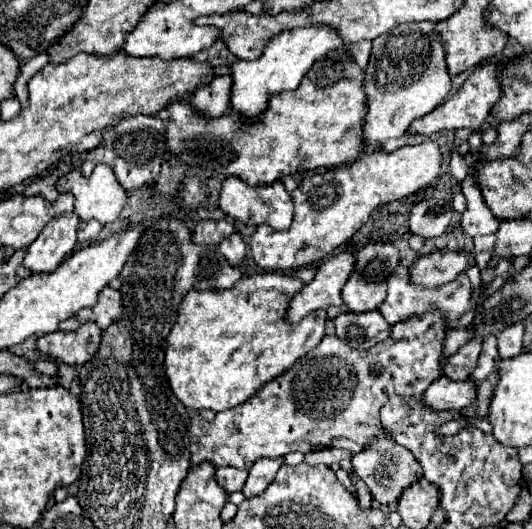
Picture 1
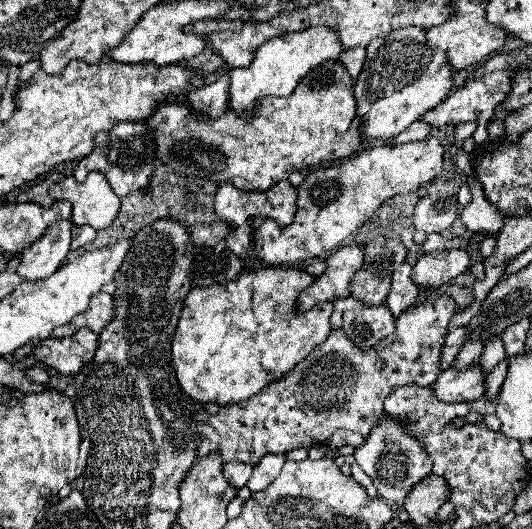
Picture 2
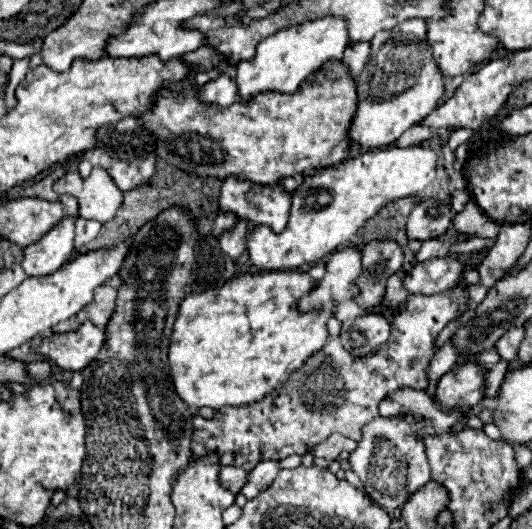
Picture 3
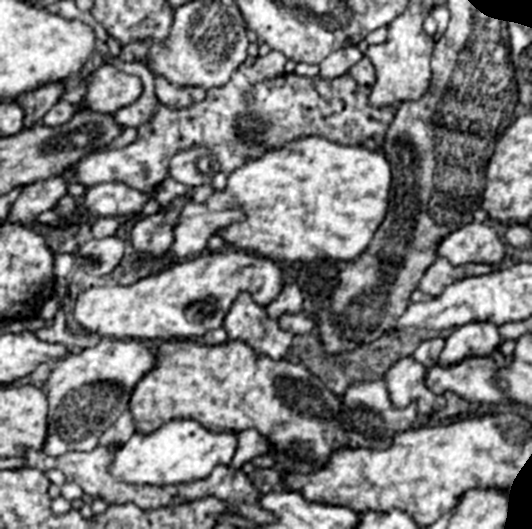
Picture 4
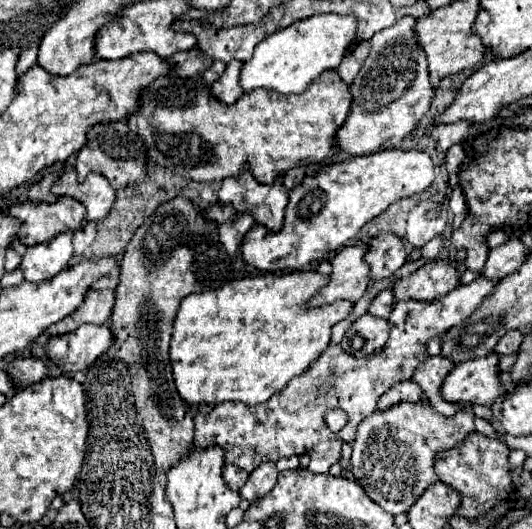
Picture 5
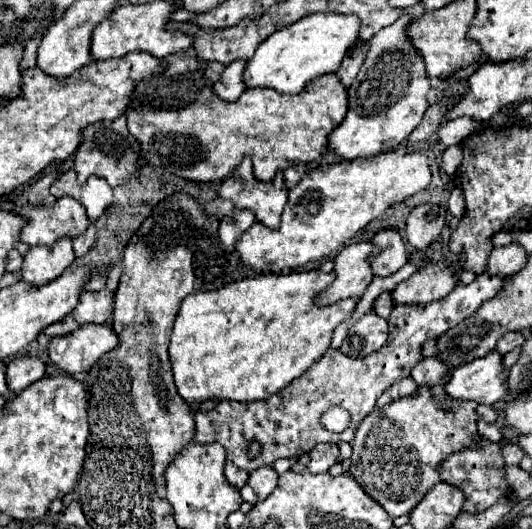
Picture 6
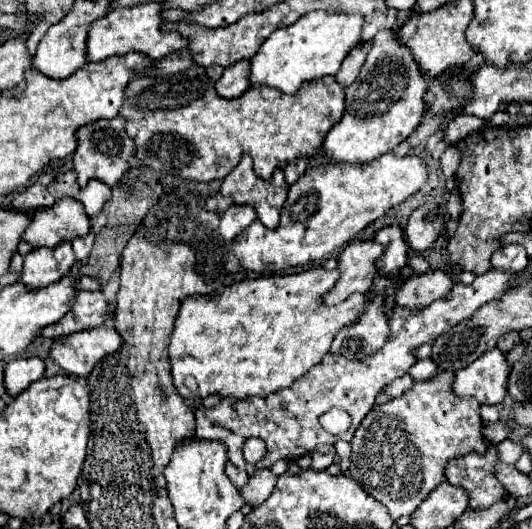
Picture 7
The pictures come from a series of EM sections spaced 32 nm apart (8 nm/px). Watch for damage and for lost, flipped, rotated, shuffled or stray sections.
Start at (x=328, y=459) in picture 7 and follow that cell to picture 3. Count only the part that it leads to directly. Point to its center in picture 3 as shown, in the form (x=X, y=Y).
(x=325, y=455)

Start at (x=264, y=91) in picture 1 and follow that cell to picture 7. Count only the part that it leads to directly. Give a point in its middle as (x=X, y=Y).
(x=314, y=48)

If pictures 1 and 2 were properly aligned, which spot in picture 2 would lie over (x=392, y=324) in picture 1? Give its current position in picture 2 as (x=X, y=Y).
(x=397, y=318)

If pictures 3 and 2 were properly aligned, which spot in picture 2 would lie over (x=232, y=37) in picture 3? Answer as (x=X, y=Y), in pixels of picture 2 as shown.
(x=227, y=43)

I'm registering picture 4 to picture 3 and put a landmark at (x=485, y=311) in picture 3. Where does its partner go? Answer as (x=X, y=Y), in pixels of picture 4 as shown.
(x=72, y=152)

